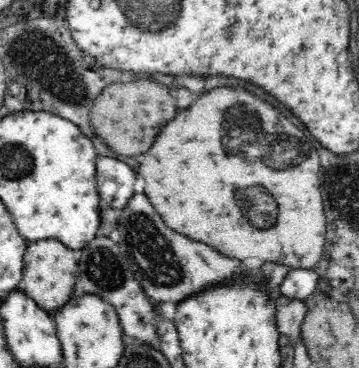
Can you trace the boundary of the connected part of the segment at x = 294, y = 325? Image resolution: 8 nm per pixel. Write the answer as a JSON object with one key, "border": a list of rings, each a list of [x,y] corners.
{"border":[[[281,295],[274,301],[276,330],[280,335],[284,335],[288,339],[288,343],[291,346],[299,342],[300,327],[303,316],[307,311],[307,302],[308,299],[291,301]]]}

